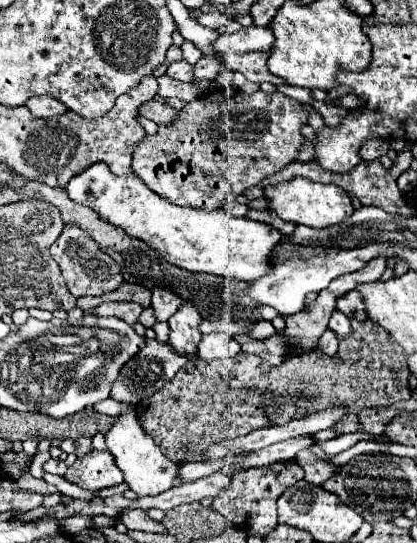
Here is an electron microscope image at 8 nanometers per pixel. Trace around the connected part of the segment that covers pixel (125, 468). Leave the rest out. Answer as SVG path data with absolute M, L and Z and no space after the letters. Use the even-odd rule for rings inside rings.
M133 406L129 410L129 414L119 416L115 426L105 434L105 440L107 440L107 450L113 454L117 468L123 472L123 482L137 496L157 496L157 494L173 488L173 480L177 476L177 464L171 462L165 454L161 454L161 450L157 450L157 444L153 442L153 438L149 438L141 430Z

